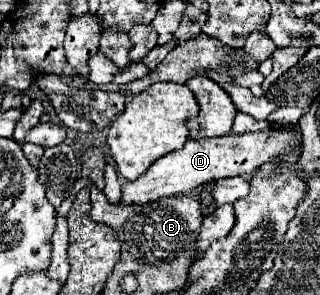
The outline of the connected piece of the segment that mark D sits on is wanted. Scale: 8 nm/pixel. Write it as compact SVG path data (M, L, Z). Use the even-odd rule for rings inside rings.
M268 128L262 132L246 132L246 134L226 134L204 140L188 140L182 150L172 152L154 162L142 178L124 184L120 204L144 204L156 198L194 190L196 186L202 186L212 180L254 174L258 166L270 162L272 158L284 154L286 150L292 150L292 146L296 146L300 140L302 138L296 130L278 130L278 128Z

